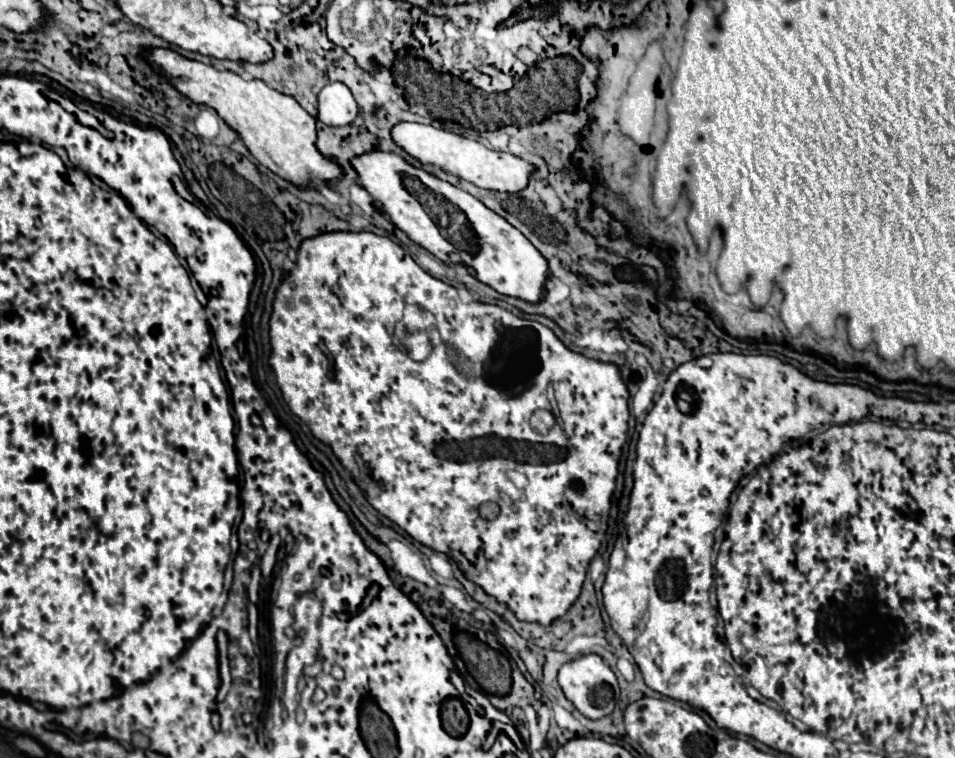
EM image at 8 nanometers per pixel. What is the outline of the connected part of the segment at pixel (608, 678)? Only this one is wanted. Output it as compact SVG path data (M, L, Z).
M587 654L587 656L581 656L581 658L565 664L559 672L559 686L565 692L565 698L569 702L573 702L573 706L585 718L591 718L591 720L599 720L603 716L609 716L613 712L621 693L615 674L603 662L603 658L597 654Z

